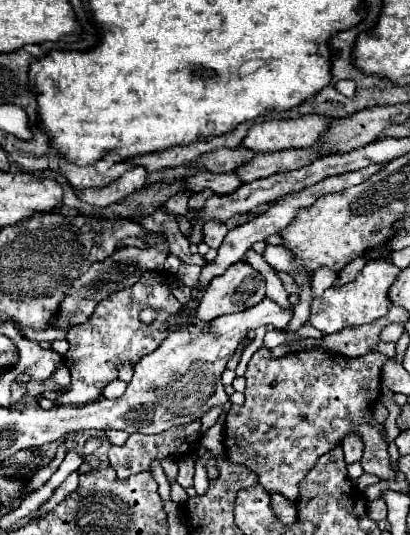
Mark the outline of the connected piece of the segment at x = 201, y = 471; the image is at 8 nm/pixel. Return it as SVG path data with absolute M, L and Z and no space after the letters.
M207 451L195 463L194 488L197 495L203 495L208 488L207 463L211 458L211 454Z

